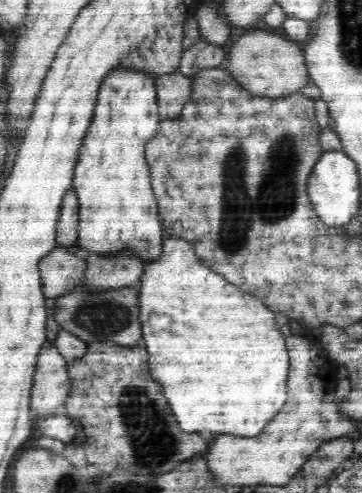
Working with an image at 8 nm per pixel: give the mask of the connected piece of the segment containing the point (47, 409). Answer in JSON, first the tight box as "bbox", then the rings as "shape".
{"bbox":[30,345,71,416],"shape":[[[55,345],[40,349],[30,395],[31,411],[42,416],[51,415],[65,403],[71,390],[70,377],[65,368],[67,361]]]}

